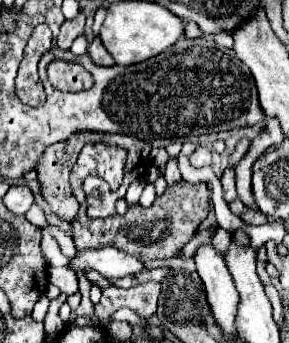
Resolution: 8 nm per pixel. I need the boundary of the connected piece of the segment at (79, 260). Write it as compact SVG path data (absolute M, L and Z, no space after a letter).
M101 247L95 251L81 251L75 259L71 259L71 269L95 269L105 277L127 277L145 271L145 265L135 257L115 249L115 247Z

